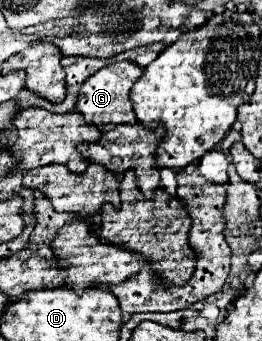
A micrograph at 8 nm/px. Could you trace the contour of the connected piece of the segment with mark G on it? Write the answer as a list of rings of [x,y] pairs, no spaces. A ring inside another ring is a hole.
[[[121,60],[121,62],[113,62],[105,68],[101,68],[99,72],[95,72],[93,76],[89,76],[79,92],[79,100],[77,100],[77,112],[81,112],[85,116],[87,122],[101,126],[107,122],[113,124],[135,124],[135,112],[131,108],[131,100],[129,100],[129,90],[133,86],[133,82],[141,76],[141,68],[131,62],[131,60]]]

